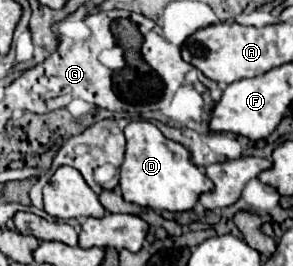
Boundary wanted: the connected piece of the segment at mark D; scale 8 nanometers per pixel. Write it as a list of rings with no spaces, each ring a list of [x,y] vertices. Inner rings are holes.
[[[145,120],[129,122],[125,126],[125,138],[127,152],[125,162],[121,166],[119,186],[127,202],[147,206],[153,210],[185,212],[193,210],[201,194],[211,192],[213,182],[191,162],[189,152],[181,144],[167,140],[155,124]]]

